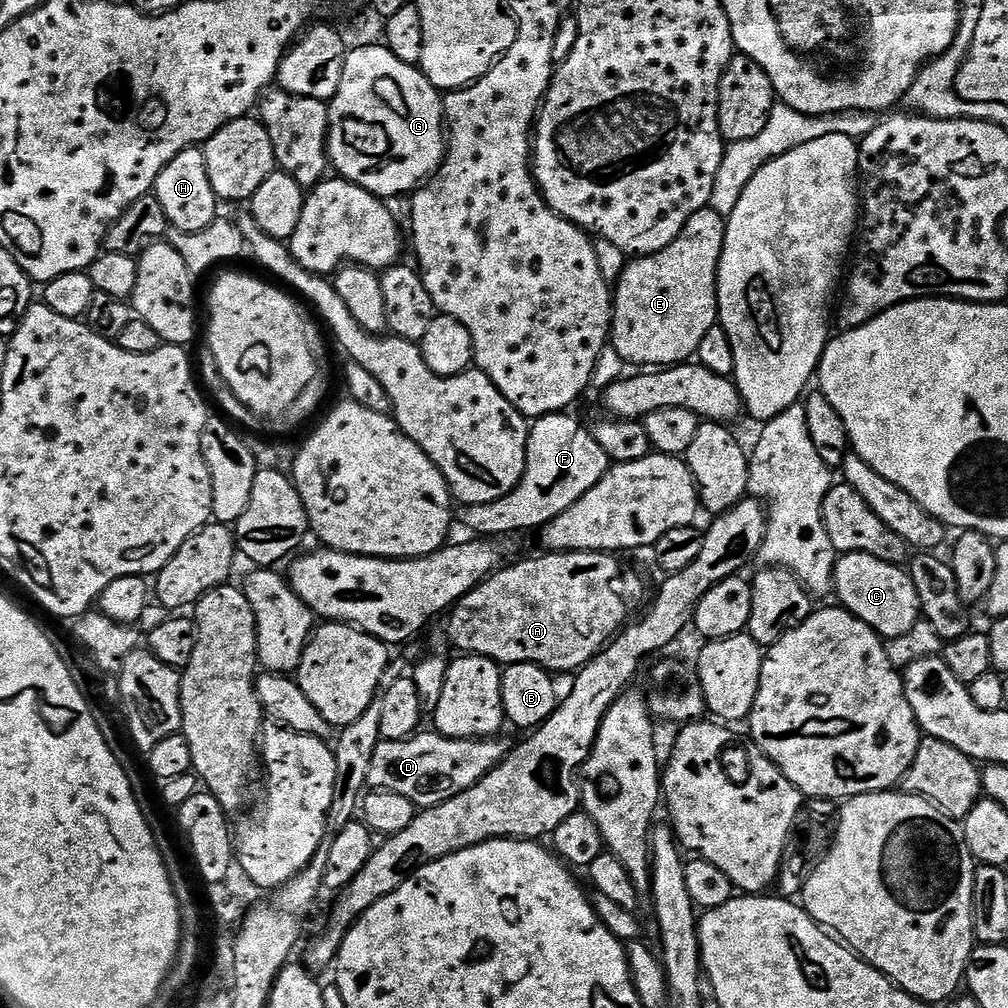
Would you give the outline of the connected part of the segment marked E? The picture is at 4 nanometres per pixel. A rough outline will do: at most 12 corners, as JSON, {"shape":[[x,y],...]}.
{"shape":[[696,212],[614,284],[621,361],[691,361],[717,327],[725,217]]}

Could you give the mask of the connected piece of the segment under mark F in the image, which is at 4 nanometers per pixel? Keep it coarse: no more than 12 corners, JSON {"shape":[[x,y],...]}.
{"shape":[[564,412],[537,416],[520,484],[463,509],[480,538],[539,530],[610,467]]}

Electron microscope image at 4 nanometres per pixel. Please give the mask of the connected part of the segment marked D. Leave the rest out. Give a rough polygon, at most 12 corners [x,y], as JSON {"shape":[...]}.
{"shape":[[435,730],[381,739],[369,789],[420,810],[474,786],[510,751]]}

